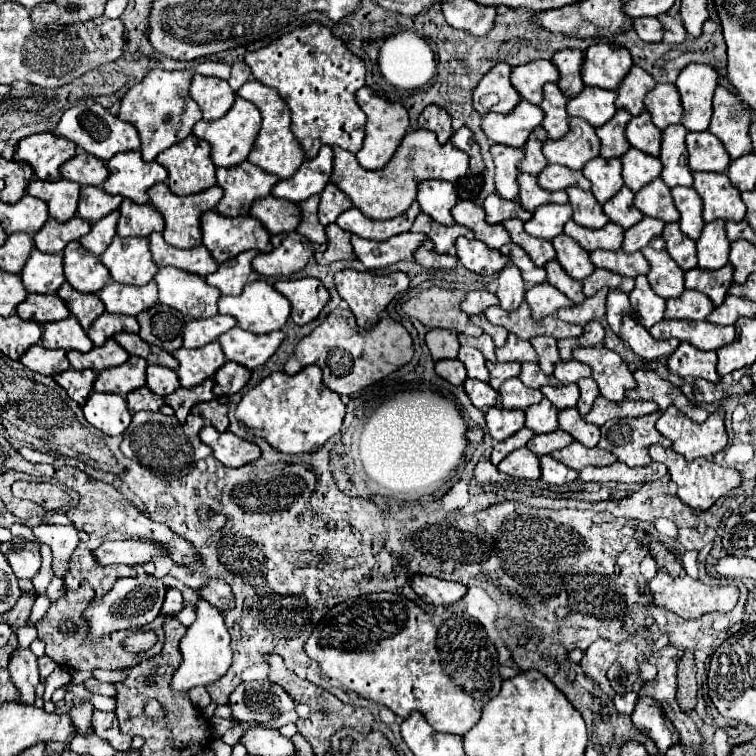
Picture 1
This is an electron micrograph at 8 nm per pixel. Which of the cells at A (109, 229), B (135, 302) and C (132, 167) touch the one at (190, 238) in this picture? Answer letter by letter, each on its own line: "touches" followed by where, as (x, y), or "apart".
A: apart
B: apart
C: touches (150, 187)

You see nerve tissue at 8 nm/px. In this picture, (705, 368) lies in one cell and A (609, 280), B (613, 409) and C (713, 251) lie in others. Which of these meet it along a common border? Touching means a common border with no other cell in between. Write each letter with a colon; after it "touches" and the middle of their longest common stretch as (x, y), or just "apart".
A: apart
B: apart
C: apart

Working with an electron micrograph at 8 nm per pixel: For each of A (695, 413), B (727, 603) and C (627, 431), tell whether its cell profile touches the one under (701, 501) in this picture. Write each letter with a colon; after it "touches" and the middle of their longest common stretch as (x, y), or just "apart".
A: apart
B: apart
C: touches (655, 443)

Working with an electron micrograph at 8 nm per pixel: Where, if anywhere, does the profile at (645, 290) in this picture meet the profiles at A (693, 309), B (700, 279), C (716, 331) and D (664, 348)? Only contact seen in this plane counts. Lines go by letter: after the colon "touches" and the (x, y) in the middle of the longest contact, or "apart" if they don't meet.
A: touches (664, 309)
B: apart
C: touches (655, 323)
D: touches (635, 314)

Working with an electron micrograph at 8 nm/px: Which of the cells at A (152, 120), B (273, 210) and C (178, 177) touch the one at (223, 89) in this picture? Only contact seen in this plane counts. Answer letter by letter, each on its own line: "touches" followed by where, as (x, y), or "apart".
A: touches (190, 84)
B: apart
C: apart

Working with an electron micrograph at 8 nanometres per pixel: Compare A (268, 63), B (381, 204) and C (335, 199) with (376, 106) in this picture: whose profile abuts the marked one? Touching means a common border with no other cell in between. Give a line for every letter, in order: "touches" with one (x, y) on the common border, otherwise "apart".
A: touches (364, 115)
B: touches (386, 164)
C: apart

